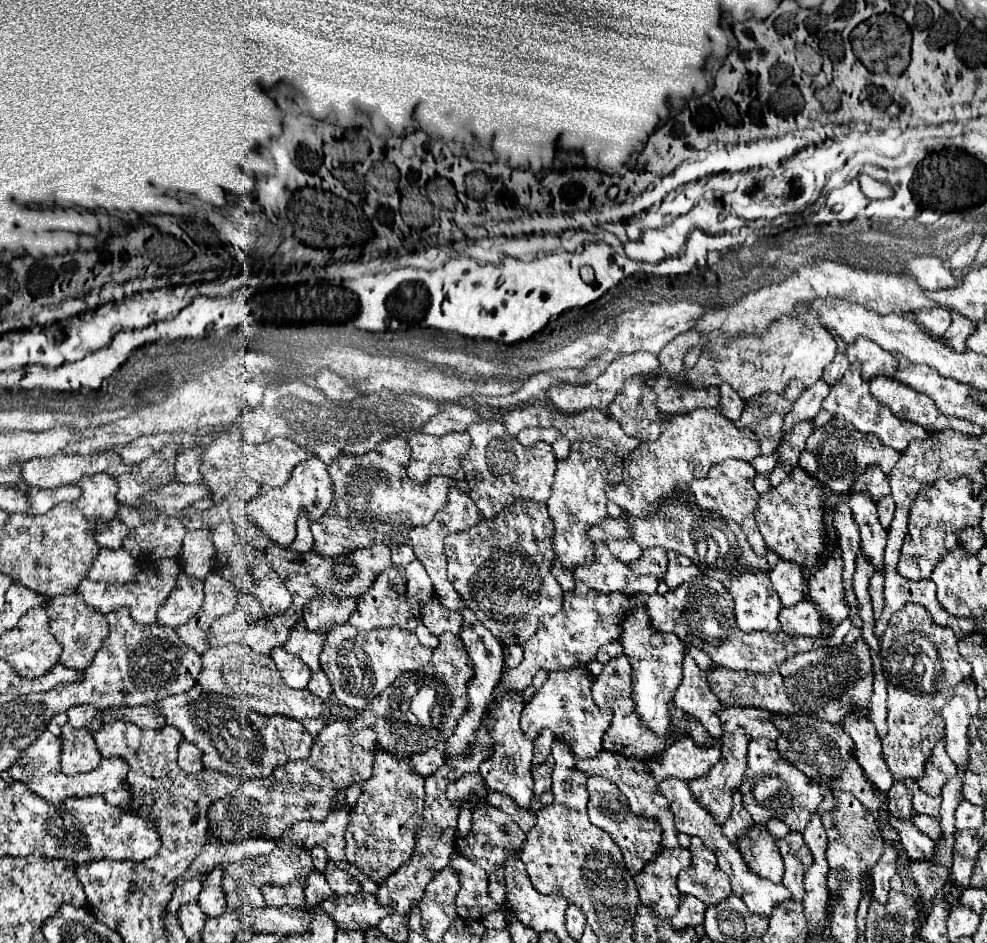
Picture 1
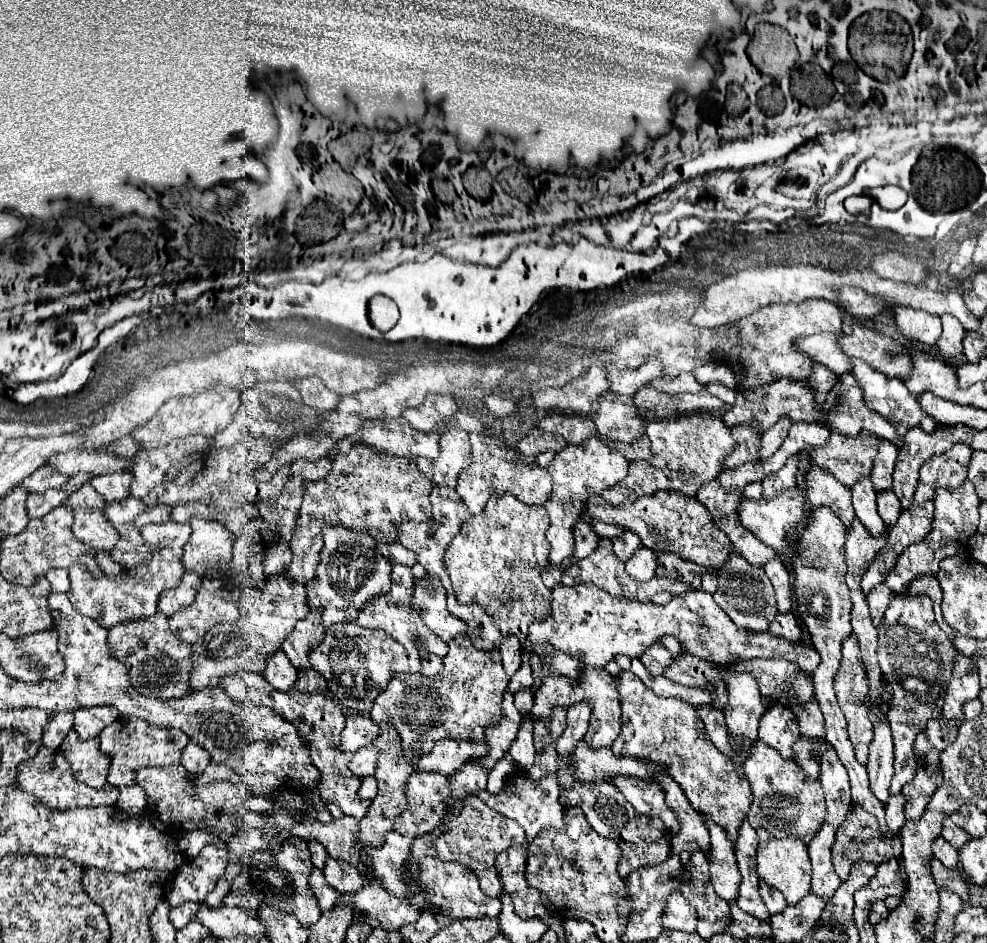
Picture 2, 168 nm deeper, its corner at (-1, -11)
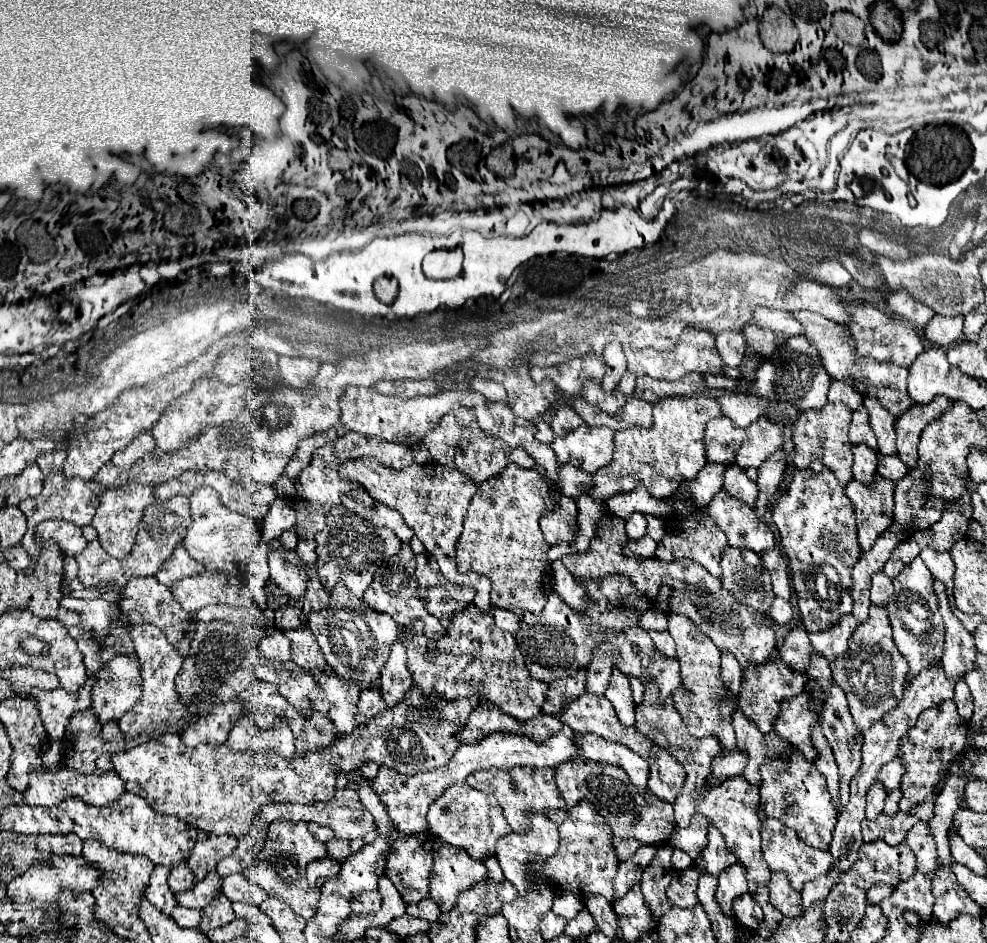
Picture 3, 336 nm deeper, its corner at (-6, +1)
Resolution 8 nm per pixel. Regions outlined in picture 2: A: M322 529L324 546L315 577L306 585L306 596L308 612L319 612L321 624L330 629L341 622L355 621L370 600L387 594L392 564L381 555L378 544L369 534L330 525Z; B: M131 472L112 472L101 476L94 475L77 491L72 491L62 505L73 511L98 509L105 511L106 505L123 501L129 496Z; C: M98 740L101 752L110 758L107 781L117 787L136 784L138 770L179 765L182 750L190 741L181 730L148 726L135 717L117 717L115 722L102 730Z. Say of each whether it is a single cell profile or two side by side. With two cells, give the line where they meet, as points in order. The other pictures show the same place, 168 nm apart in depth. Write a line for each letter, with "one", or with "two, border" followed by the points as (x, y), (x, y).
A: one
B: two, border (88, 481), (89, 485), (106, 504)
C: one

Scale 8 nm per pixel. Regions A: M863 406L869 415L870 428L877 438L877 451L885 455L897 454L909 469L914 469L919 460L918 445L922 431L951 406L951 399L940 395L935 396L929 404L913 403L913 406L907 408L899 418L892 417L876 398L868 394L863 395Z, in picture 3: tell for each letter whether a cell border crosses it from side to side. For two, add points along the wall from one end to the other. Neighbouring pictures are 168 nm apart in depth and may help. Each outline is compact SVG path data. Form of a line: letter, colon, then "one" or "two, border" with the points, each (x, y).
A: two, border (896, 418), (894, 421), (894, 447), (897, 453)

